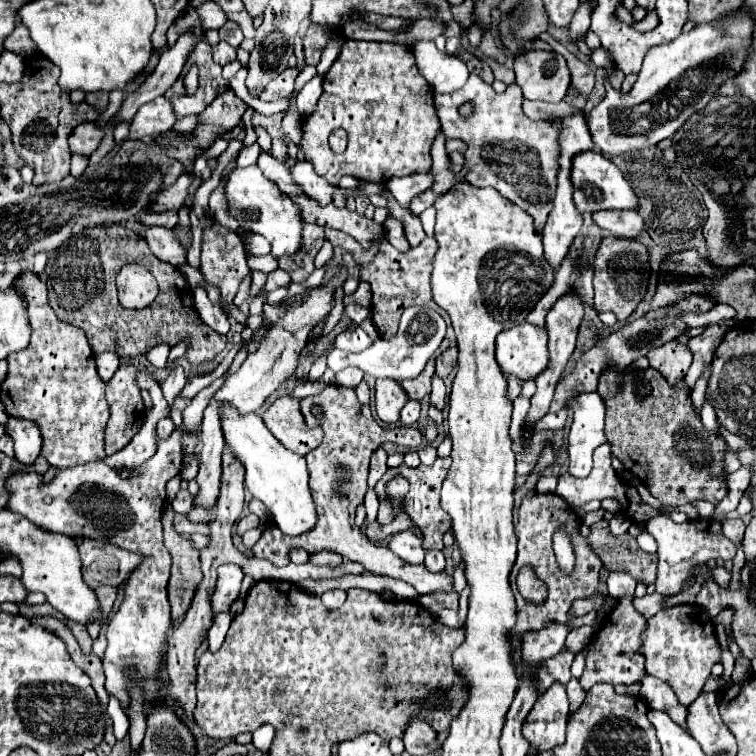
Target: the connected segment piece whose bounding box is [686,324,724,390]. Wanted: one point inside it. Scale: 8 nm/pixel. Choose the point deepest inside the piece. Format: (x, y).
(702, 346)

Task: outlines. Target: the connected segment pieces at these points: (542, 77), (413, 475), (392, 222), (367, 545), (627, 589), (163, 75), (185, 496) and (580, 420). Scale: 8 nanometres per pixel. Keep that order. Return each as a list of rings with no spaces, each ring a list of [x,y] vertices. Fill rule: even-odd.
[[[530,50],[522,60],[514,60],[514,72],[526,100],[558,104],[566,96],[570,70],[564,56],[556,52]]]
[[[438,458],[438,460],[434,462],[434,466],[424,466],[424,464],[420,464],[418,468],[398,466],[398,468],[386,470],[386,474],[384,474],[384,476],[378,480],[378,484],[376,484],[376,490],[378,490],[378,494],[380,494],[378,522],[380,522],[380,524],[388,524],[388,522],[394,520],[396,512],[394,512],[394,508],[392,508],[392,504],[390,504],[388,494],[386,494],[386,484],[388,484],[394,476],[402,476],[402,478],[406,478],[406,480],[410,482],[410,490],[408,490],[408,492],[404,494],[404,498],[402,498],[402,508],[404,508],[404,512],[410,516],[410,520],[422,530],[422,536],[424,536],[422,548],[424,548],[424,552],[442,550],[442,548],[444,548],[442,536],[444,536],[444,534],[450,530],[450,526],[452,526],[450,516],[448,516],[448,514],[442,510],[442,506],[440,506],[440,488],[442,488],[442,482],[444,482],[444,478],[446,478],[448,468],[450,468],[450,458]]]
[[[388,218],[384,224],[384,234],[386,234],[386,238],[388,238],[388,242],[394,246],[394,248],[398,248],[398,250],[408,250],[408,240],[406,240],[406,236],[404,236],[404,228],[402,228],[402,222],[400,220],[396,220],[396,218]]]
[[[326,386],[322,394],[302,398],[300,402],[302,414],[306,418],[306,424],[310,428],[320,426],[324,430],[324,440],[322,444],[306,456],[308,470],[310,470],[310,488],[314,492],[314,502],[318,508],[318,524],[314,530],[288,538],[278,532],[276,526],[268,528],[262,532],[262,538],[254,544],[254,556],[258,558],[268,558],[274,566],[286,566],[290,562],[288,554],[294,548],[304,548],[310,554],[322,552],[322,550],[334,550],[344,556],[344,560],[360,562],[368,572],[372,574],[382,574],[390,578],[400,578],[408,582],[420,596],[422,594],[438,594],[438,592],[452,592],[454,590],[454,578],[452,574],[446,572],[430,572],[424,564],[408,564],[394,556],[388,547],[378,546],[370,542],[360,528],[354,524],[354,510],[360,502],[364,502],[366,494],[366,480],[368,480],[368,466],[370,466],[370,456],[378,446],[384,442],[394,442],[394,444],[404,444],[404,448],[414,450],[420,446],[422,434],[416,428],[394,428],[394,430],[384,430],[378,426],[378,422],[372,418],[370,406],[360,404],[356,398],[356,392],[344,386]],[[318,406],[322,410],[322,416],[314,416],[312,408]]]
[[[610,576],[608,578],[608,596],[622,598],[622,596],[634,596],[636,580],[632,576]]]
[[[184,32],[178,36],[176,44],[168,50],[162,52],[160,56],[160,62],[154,70],[154,74],[150,74],[146,78],[146,82],[140,86],[138,92],[130,94],[128,100],[122,104],[122,110],[118,112],[120,120],[132,120],[136,110],[146,104],[146,102],[152,102],[154,98],[158,96],[164,96],[164,92],[176,82],[176,78],[180,76],[184,64],[186,64],[186,58],[194,52],[196,44],[200,42],[198,36],[194,36],[192,32]]]
[[[180,490],[178,494],[176,494],[176,498],[172,500],[172,508],[178,512],[178,514],[186,514],[190,508],[192,508],[192,504],[194,504],[194,496],[188,492],[188,490]]]
[[[598,392],[580,394],[572,400],[574,420],[568,434],[568,472],[576,478],[586,478],[592,470],[592,452],[606,444],[604,414],[606,404]]]

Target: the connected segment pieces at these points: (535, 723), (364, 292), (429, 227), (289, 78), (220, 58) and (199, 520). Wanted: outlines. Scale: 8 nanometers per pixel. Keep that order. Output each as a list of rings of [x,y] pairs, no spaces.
[[[562,684],[542,694],[522,724],[522,734],[538,750],[552,750],[564,744],[568,722],[568,698]]]
[[[360,282],[358,284],[358,290],[352,294],[352,298],[354,298],[354,302],[356,304],[360,304],[360,306],[370,306],[370,300],[372,300],[372,290],[370,290],[370,284],[366,284],[366,282]]]
[[[428,208],[420,215],[422,226],[427,236],[434,237],[434,228],[436,223],[435,208]]]
[[[296,66],[296,68],[288,68],[284,74],[280,74],[278,78],[274,78],[274,80],[264,88],[264,92],[262,92],[258,98],[260,98],[260,100],[280,100],[280,98],[288,96],[288,94],[292,92],[292,82],[294,82],[294,78],[298,76],[298,72],[300,72],[298,66]]]
[[[222,40],[218,46],[214,46],[214,62],[216,64],[224,66],[224,64],[228,64],[232,60],[236,60],[236,50],[228,42]]]
[[[194,506],[187,514],[188,520],[194,524],[207,524],[216,518],[216,508],[213,507],[209,510]]]

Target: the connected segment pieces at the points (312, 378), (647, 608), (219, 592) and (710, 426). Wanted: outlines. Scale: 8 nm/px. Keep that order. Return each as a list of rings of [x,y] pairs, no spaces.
[[[322,354],[320,358],[314,360],[314,364],[312,364],[310,372],[308,372],[308,382],[316,382],[324,374],[324,370],[326,370],[326,354]]]
[[[658,594],[644,596],[644,598],[634,598],[634,606],[638,608],[638,612],[642,612],[642,616],[650,618],[662,608],[664,600],[666,600],[666,596],[658,596]]]
[[[222,564],[218,568],[218,584],[216,584],[216,592],[212,596],[214,614],[230,610],[230,604],[238,598],[242,578],[244,578],[244,572],[236,564]]]
[[[706,398],[704,404],[702,404],[702,410],[700,410],[700,418],[704,422],[704,428],[710,430],[710,432],[718,432],[718,424],[716,424],[716,412],[714,412],[714,406],[710,404],[710,400]]]

